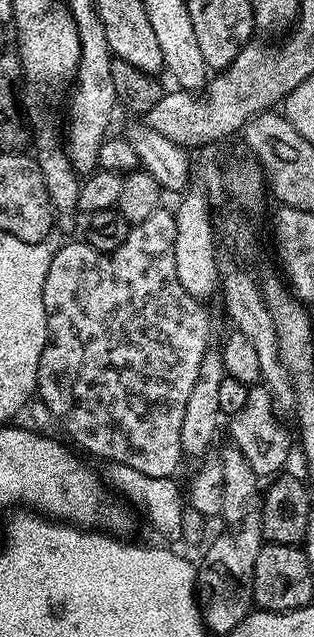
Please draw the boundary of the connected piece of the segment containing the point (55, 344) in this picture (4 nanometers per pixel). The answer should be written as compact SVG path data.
M159 208L149 219L140 225L132 225L125 243L117 247L112 253L102 253L87 244L86 240L71 241L58 250L52 252L49 263L49 275L45 275L45 315L47 316L47 336L49 338L41 355L39 364L39 383L37 397L53 411L56 422L64 429L84 454L92 453L95 457L104 457L104 462L133 467L133 471L141 471L141 475L174 478L175 468L179 460L184 460L181 447L181 425L185 418L185 405L192 394L192 388L197 380L197 373L201 368L201 361L205 358L211 343L211 317L202 300L196 300L193 295L185 291L177 279L177 266L174 259L174 240L177 238L175 214L166 208Z

